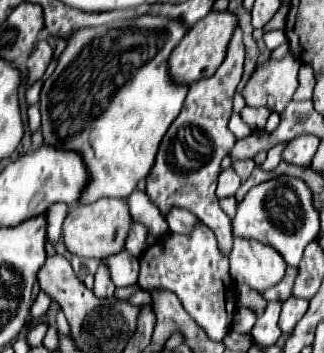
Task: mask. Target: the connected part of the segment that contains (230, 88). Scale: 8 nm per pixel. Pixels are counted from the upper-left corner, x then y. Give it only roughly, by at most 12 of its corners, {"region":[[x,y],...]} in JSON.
{"region":[[237,25],[213,77],[189,85],[147,175],[165,215],[189,209],[233,249],[215,187],[243,75]]}

